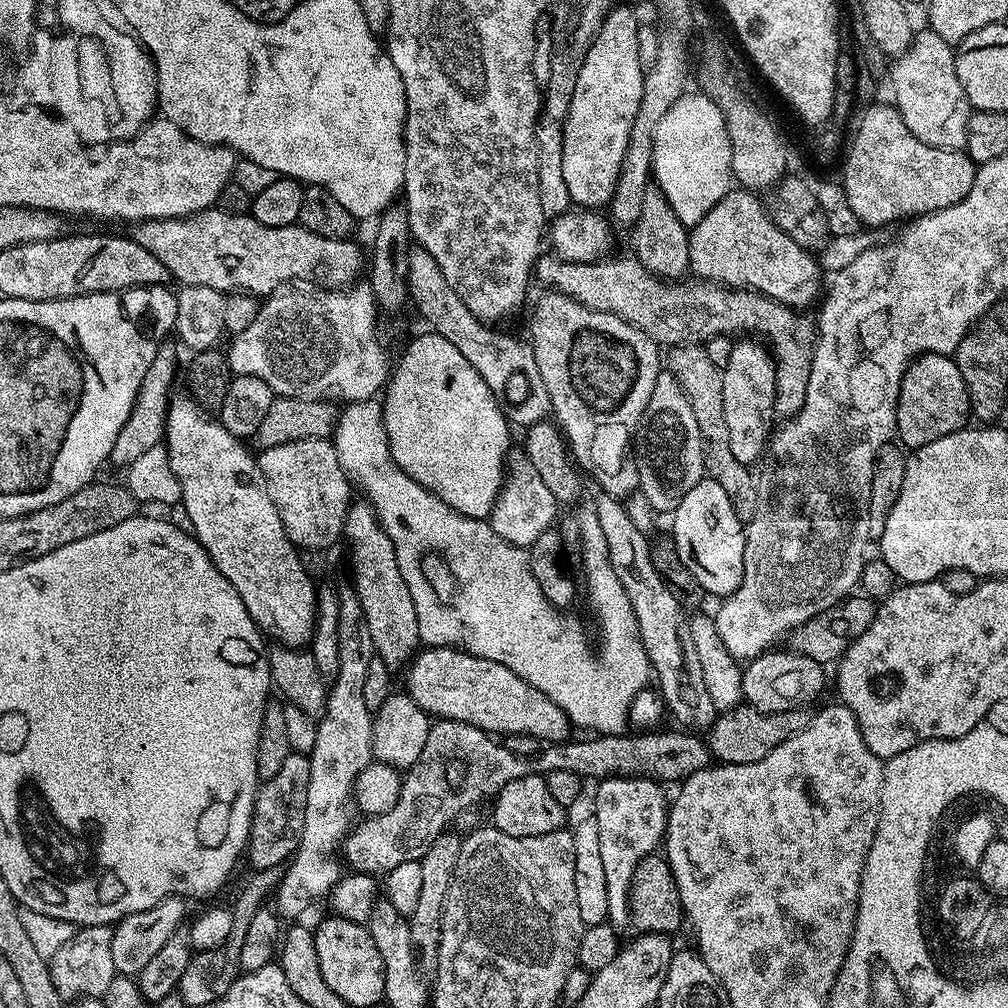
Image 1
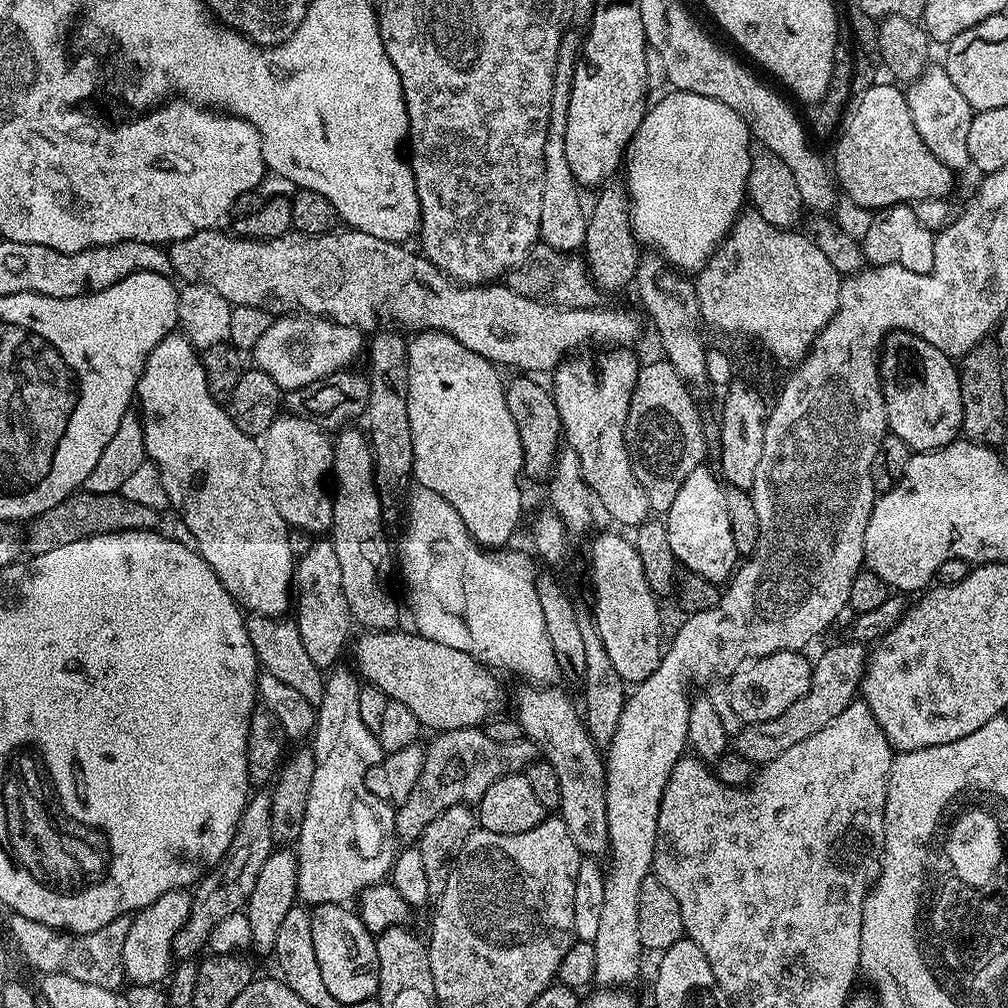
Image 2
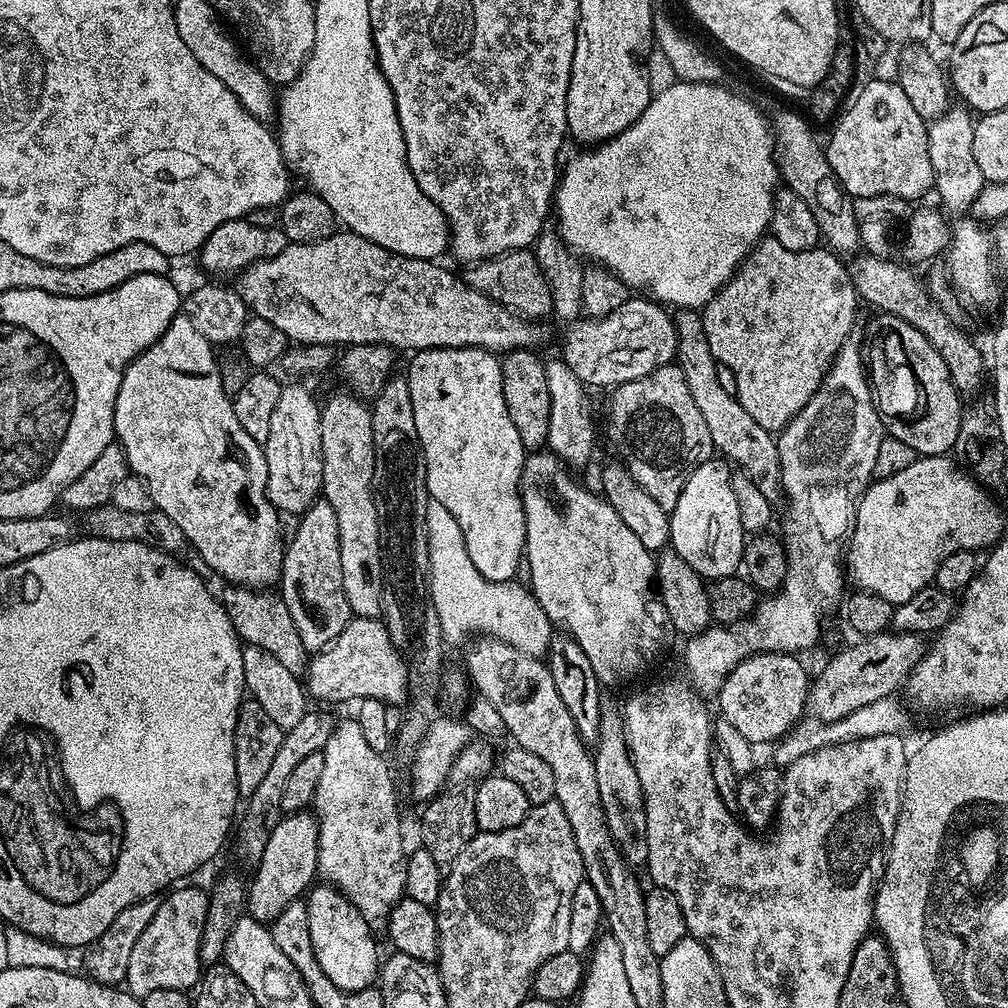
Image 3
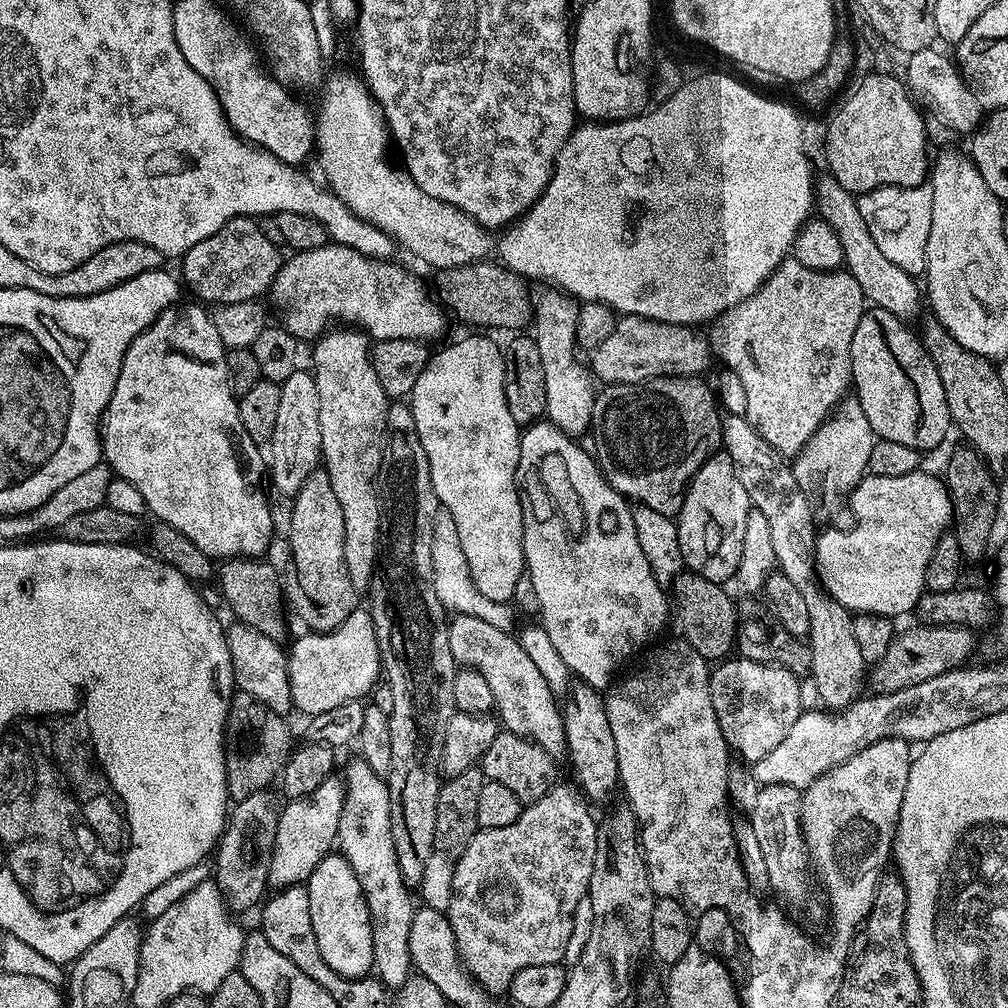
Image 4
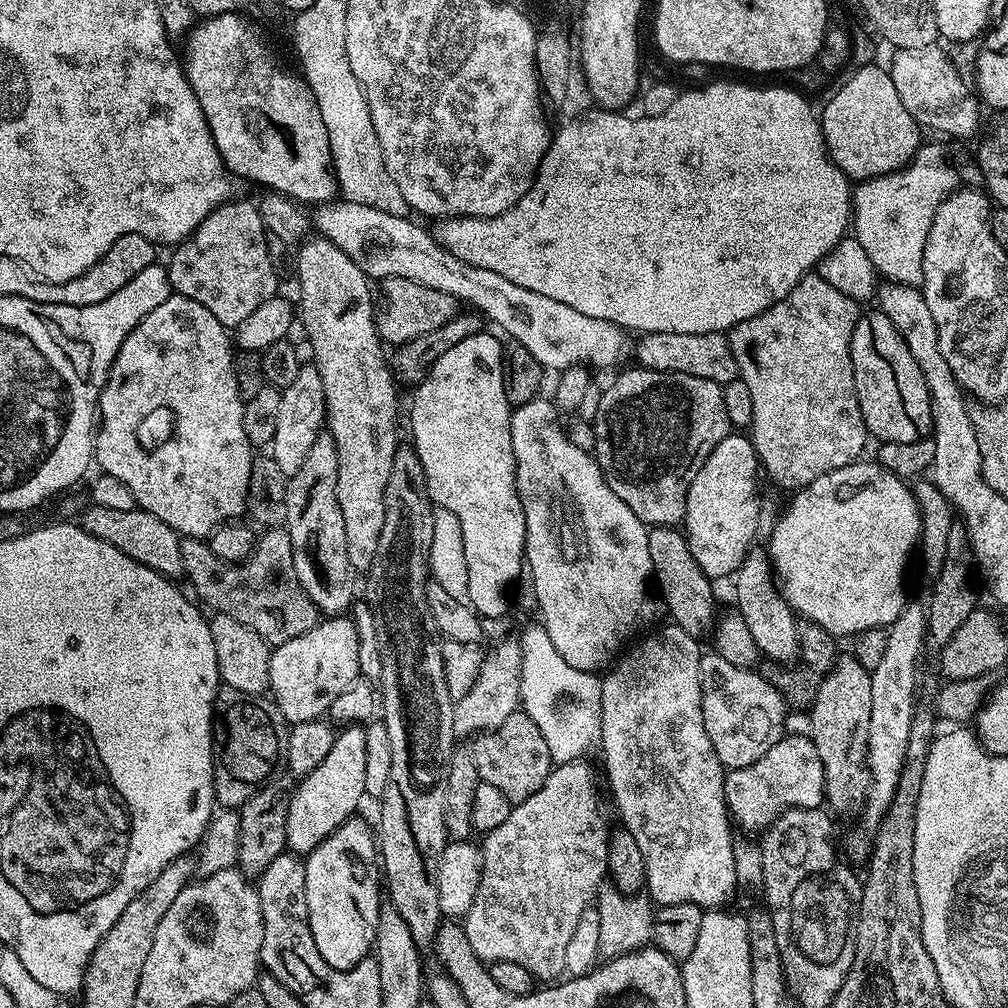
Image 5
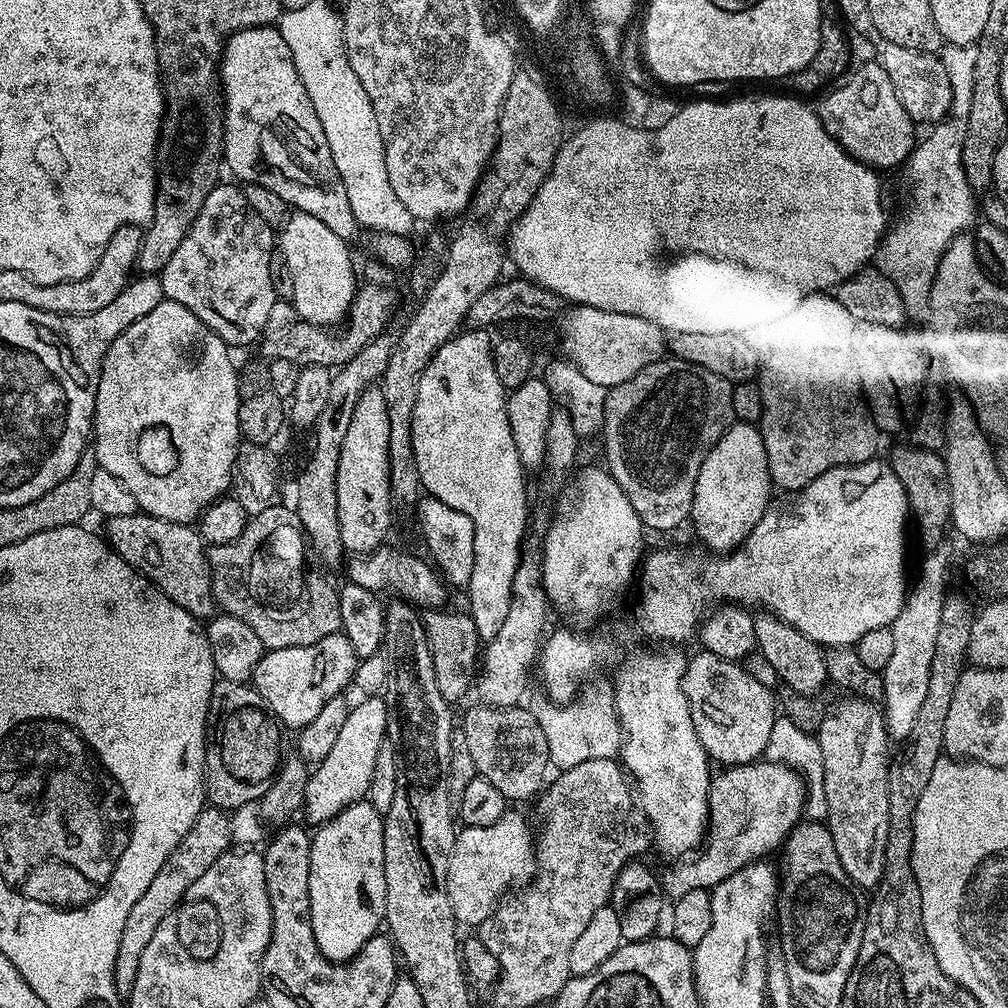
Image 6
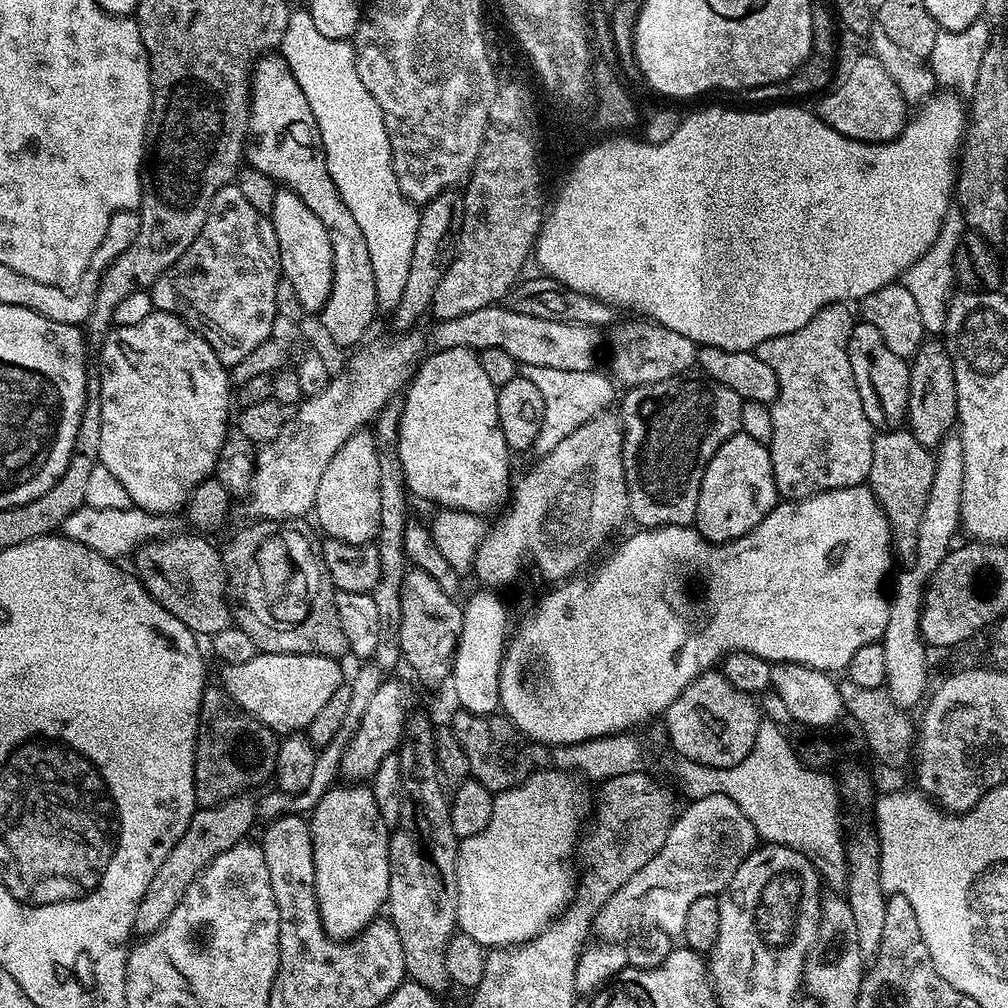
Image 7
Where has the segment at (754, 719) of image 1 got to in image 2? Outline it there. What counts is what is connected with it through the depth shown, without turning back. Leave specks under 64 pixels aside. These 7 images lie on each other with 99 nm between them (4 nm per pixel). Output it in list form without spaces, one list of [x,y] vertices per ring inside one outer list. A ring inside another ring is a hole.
[[[860,642],[836,644],[828,648],[820,657],[815,657],[812,670],[812,686],[790,710],[786,710],[778,718],[770,718],[766,722],[758,722],[751,726],[741,727],[734,736],[734,751],[746,758],[753,766],[763,766],[774,762],[774,758],[786,754],[790,746],[810,738],[810,734],[818,734],[822,726],[834,722],[846,706],[850,706],[857,699],[860,691],[860,681],[864,678],[864,666],[868,663],[869,649]]]

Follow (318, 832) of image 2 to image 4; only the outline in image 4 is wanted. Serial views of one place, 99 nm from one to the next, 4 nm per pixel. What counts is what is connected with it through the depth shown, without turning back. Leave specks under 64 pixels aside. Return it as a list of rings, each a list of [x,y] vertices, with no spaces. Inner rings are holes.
[[[353,758],[342,771],[344,782],[344,801],[342,802],[342,818],[338,818],[338,834],[336,844],[339,855],[350,862],[354,874],[358,874],[358,882],[362,886],[362,894],[366,898],[366,906],[372,919],[372,937],[374,938],[374,958],[372,966],[375,975],[384,983],[384,987],[395,990],[406,983],[413,975],[414,969],[410,958],[410,922],[414,911],[410,885],[402,878],[402,870],[398,866],[398,854],[394,850],[394,836],[390,830],[390,794],[385,777],[374,774],[370,766],[359,758]]]

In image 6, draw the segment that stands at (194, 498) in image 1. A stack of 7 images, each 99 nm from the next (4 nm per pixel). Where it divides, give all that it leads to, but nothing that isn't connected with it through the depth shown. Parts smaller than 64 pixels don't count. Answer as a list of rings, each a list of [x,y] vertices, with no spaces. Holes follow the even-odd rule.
[[[163,300],[150,310],[138,322],[134,322],[110,346],[110,350],[104,355],[104,367],[100,369],[100,381],[96,387],[96,414],[94,417],[94,451],[99,467],[110,470],[130,494],[134,494],[134,502],[138,502],[140,511],[148,512],[151,516],[166,518],[170,522],[179,524],[192,524],[199,521],[200,516],[208,509],[208,505],[219,500],[232,487],[232,467],[236,465],[236,455],[242,443],[240,435],[240,423],[238,422],[238,410],[240,409],[240,395],[238,394],[237,361],[232,361],[230,345],[218,334],[211,332],[207,326],[186,306],[182,306],[173,300]]]

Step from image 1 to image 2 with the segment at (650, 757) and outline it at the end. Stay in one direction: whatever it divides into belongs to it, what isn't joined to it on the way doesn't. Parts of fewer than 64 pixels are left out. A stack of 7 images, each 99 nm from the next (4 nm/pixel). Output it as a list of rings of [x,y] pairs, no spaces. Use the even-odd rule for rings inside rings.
[[[479,727],[442,732],[432,739],[425,751],[419,782],[404,805],[397,809],[396,835],[401,841],[408,840],[404,842],[419,841],[426,826],[444,810],[460,804],[472,806],[479,803],[498,778],[525,771],[540,756],[537,744],[530,739],[516,743],[495,742]]]

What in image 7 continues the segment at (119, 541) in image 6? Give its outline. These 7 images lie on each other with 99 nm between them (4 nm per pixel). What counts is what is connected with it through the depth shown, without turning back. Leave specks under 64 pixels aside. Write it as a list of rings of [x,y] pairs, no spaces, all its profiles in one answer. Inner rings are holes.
[[[169,534],[137,548],[135,575],[140,577],[144,588],[178,622],[182,622],[200,638],[213,638],[232,623],[232,609],[226,595],[228,579],[224,569],[224,557],[219,547],[211,544],[204,534],[176,536]]]

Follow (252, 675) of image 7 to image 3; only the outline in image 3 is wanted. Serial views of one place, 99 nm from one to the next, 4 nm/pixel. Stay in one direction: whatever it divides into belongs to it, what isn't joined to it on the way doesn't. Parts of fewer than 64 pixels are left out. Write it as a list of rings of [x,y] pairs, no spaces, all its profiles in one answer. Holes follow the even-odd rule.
[[[358,616],[338,634],[329,648],[309,659],[306,691],[313,701],[325,700],[328,704],[336,704],[339,700],[380,700],[389,706],[400,706],[404,695],[406,700],[410,692],[408,661],[394,646],[383,619]]]

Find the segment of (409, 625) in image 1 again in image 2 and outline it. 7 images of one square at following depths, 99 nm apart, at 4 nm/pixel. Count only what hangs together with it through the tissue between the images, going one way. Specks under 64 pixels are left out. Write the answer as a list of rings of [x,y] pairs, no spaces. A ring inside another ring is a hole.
[[[349,426],[334,436],[330,473],[334,481],[330,539],[334,554],[338,554],[338,566],[342,566],[342,590],[353,621],[359,627],[361,624],[364,630],[387,632],[395,629],[400,620],[400,608],[388,589],[392,584],[392,570],[394,574],[394,548],[388,545],[388,536],[384,533],[386,521],[376,489],[372,446],[369,437],[361,432],[356,426]]]

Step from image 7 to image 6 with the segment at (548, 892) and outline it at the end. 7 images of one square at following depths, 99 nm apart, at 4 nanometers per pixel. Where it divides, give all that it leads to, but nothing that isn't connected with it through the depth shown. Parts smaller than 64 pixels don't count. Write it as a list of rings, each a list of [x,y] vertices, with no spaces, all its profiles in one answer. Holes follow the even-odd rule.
[[[509,810],[494,822],[494,826],[461,827],[450,850],[446,870],[446,890],[457,925],[479,926],[489,920],[496,905],[509,891],[512,880],[527,881],[535,868],[534,834],[522,813]]]

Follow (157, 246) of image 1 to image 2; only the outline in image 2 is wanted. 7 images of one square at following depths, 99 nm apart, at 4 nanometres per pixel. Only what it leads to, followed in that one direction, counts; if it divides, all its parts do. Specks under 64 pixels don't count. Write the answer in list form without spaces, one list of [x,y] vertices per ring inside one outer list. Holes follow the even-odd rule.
[[[209,230],[207,232],[199,232],[198,234],[194,234],[190,238],[186,238],[185,240],[179,240],[177,244],[171,245],[167,249],[168,257],[170,258],[170,262],[172,263],[172,272],[175,275],[181,276],[181,281],[187,282],[189,284],[205,284],[206,286],[210,286],[214,290],[218,290],[218,294],[222,294],[222,298],[226,298],[228,303],[233,306],[254,306],[255,308],[261,308],[262,311],[267,312],[269,314],[292,314],[299,310],[301,313],[307,314],[309,316],[323,316],[325,320],[333,320],[335,324],[345,324],[346,326],[350,326],[351,328],[358,328],[361,330],[369,330],[368,328],[375,329],[377,325],[376,323],[380,320],[380,315],[384,315],[386,319],[393,320],[396,324],[401,324],[404,328],[409,328],[409,333],[417,334],[419,332],[445,332],[446,334],[450,334],[454,337],[455,340],[458,342],[462,342],[462,346],[466,346],[466,350],[474,350],[474,354],[478,354],[482,358],[486,358],[491,364],[495,364],[497,366],[503,366],[505,364],[508,368],[516,368],[512,370],[519,370],[521,373],[524,374],[540,374],[536,372],[548,372],[551,373],[553,369],[557,367],[569,355],[568,352],[571,348],[576,348],[579,344],[608,344],[604,346],[632,346],[632,343],[635,342],[636,339],[640,336],[640,320],[638,317],[635,316],[632,312],[627,312],[624,308],[604,308],[604,306],[597,306],[595,308],[586,308],[586,309],[568,309],[568,308],[558,308],[555,304],[546,304],[542,300],[535,300],[534,298],[526,298],[522,294],[518,294],[512,288],[509,288],[507,283],[504,282],[493,282],[487,286],[465,286],[462,284],[456,283],[455,280],[447,277],[444,275],[443,272],[440,271],[439,268],[436,267],[435,264],[432,263],[431,260],[428,259],[427,255],[420,254],[420,256],[415,256],[414,253],[408,249],[408,246],[401,246],[400,244],[392,244],[388,240],[379,240],[378,238],[374,238],[374,234],[362,234],[361,232],[357,232],[355,230],[337,230],[335,232],[329,232],[327,236],[308,236],[305,232],[297,232],[295,230],[288,232],[284,236],[279,236],[278,238],[274,238],[273,240],[250,240],[242,236],[238,236],[235,234],[229,234],[227,236],[226,233],[220,232],[221,230]]]

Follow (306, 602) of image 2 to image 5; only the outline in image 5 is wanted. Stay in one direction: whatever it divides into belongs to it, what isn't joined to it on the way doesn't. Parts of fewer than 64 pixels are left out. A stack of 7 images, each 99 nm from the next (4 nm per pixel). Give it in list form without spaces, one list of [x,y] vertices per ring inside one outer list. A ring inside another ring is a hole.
[[[320,435],[314,446],[310,446],[306,462],[302,462],[302,466],[298,466],[298,470],[288,476],[284,524],[292,543],[298,582],[302,582],[302,590],[306,590],[310,602],[314,602],[316,609],[328,618],[347,613],[357,599],[358,573],[354,566],[350,566],[350,554],[346,554],[346,522],[342,522],[342,506],[338,506],[338,450],[331,435]]]

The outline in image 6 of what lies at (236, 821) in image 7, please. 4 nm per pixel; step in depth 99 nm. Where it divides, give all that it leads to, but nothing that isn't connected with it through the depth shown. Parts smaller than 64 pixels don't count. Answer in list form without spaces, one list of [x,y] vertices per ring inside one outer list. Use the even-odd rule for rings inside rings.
[[[206,806],[194,818],[194,826],[190,826],[186,838],[170,850],[170,858],[162,862],[162,867],[158,869],[158,874],[154,874],[150,886],[146,886],[142,898],[130,906],[130,914],[126,917],[126,926],[122,926],[122,938],[118,941],[118,956],[114,962],[114,980],[116,981],[116,990],[121,994],[127,994],[132,991],[134,978],[138,974],[138,962],[142,962],[142,954],[146,951],[146,946],[150,943],[150,938],[154,938],[158,926],[162,926],[162,918],[178,906],[182,894],[222,858],[224,852],[229,851],[231,843],[229,813],[219,808]]]

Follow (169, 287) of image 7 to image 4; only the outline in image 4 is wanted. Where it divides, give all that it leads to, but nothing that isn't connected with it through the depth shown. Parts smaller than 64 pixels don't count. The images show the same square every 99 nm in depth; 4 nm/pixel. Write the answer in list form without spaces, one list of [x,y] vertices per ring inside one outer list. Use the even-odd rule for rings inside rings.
[[[236,216],[226,222],[222,230],[210,234],[210,238],[202,238],[198,246],[194,246],[183,256],[182,280],[187,287],[188,284],[192,287],[192,292],[196,295],[193,297],[197,301],[212,306],[256,300],[272,287],[272,279],[278,274],[282,263],[279,252],[277,245],[262,234],[253,217]]]

